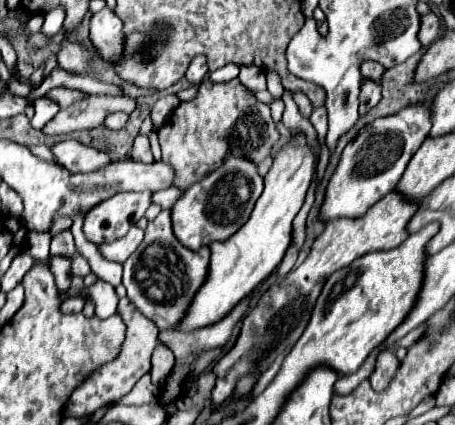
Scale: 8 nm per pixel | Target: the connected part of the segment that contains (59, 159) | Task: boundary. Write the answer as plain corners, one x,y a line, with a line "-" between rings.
72,139
52,145
50,151
54,153
56,163
66,167
68,171
90,173
90,171
96,171
98,167
104,167
106,163
110,163
106,153
102,153
94,147
82,145
80,141
72,141

